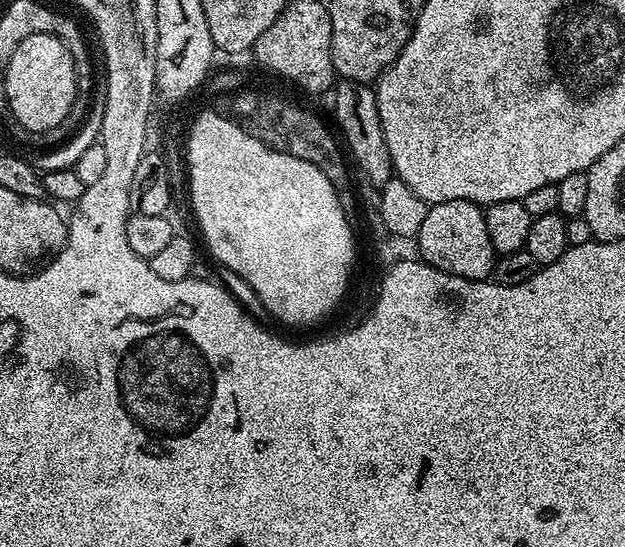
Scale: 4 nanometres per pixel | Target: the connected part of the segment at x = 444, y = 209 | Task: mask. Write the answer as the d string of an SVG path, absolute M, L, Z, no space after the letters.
M453 199L428 208L417 238L418 256L435 269L470 281L488 280L495 272L497 254L485 227L485 212L480 206L465 199Z

